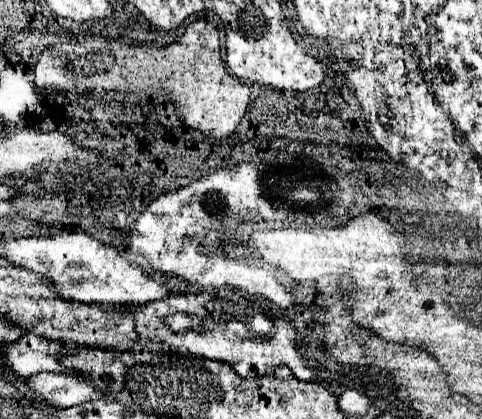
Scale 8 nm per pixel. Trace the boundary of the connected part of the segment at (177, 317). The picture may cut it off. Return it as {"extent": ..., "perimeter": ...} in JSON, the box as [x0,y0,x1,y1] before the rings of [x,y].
{"extent":[163,314,201,332],"perimeter":[[[171,314],[171,316],[165,316],[163,322],[165,322],[173,332],[181,332],[181,330],[201,330],[199,318],[195,318],[195,316],[191,316],[191,314]]]}

